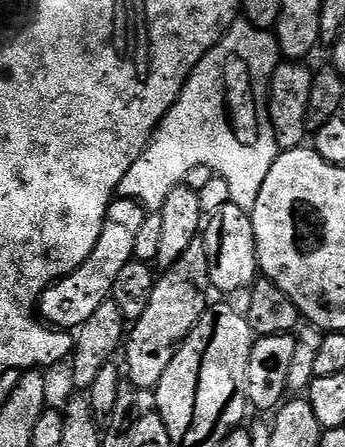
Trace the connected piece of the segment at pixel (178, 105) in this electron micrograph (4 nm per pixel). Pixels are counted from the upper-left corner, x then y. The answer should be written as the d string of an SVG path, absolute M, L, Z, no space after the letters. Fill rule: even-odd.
M245 18L235 20L216 47L194 67L176 102L158 124L144 154L140 154L132 170L120 178L117 195L123 200L134 200L147 213L158 214L164 206L164 198L168 198L168 194L172 194L172 190L185 181L188 170L196 166L208 166L215 176L228 182L230 202L240 206L240 210L251 212L256 206L260 186L264 186L264 178L268 178L268 170L272 170L272 162L276 162L280 151L270 125L268 103L270 79L279 63L278 41L267 29L252 26Z

